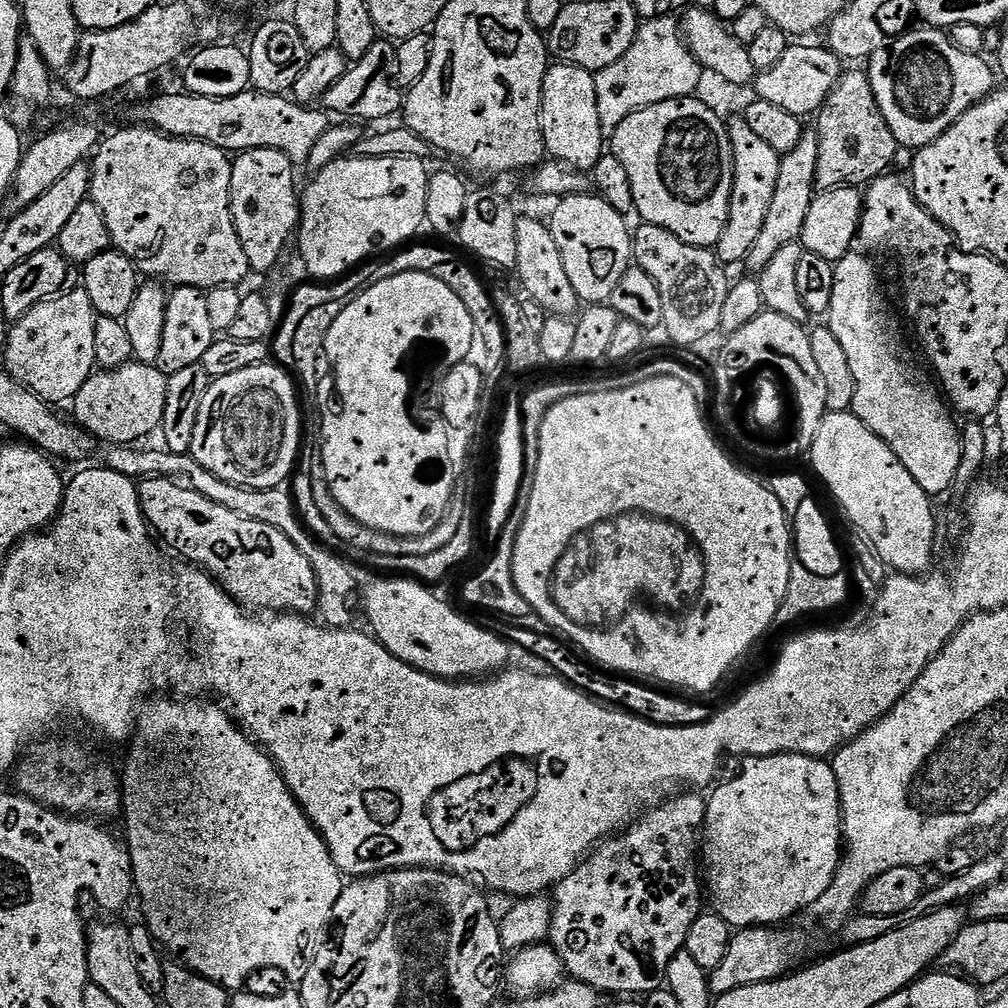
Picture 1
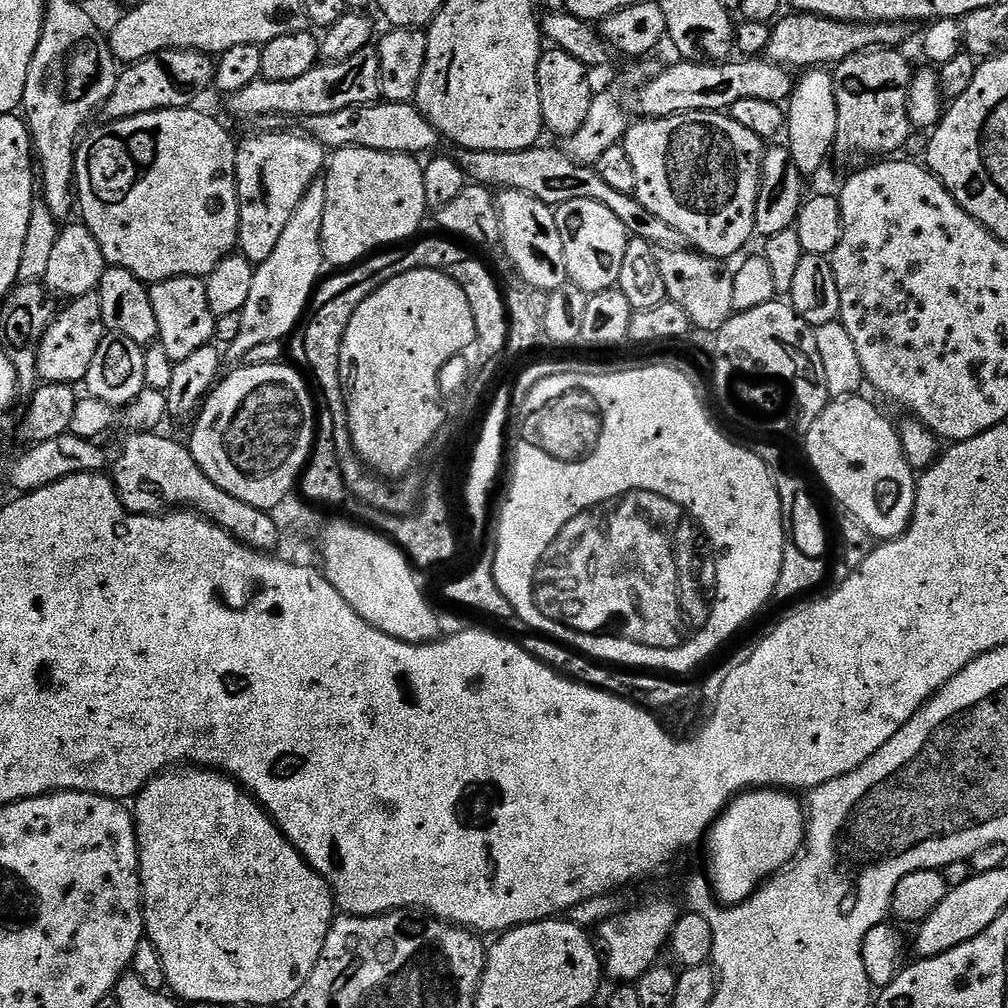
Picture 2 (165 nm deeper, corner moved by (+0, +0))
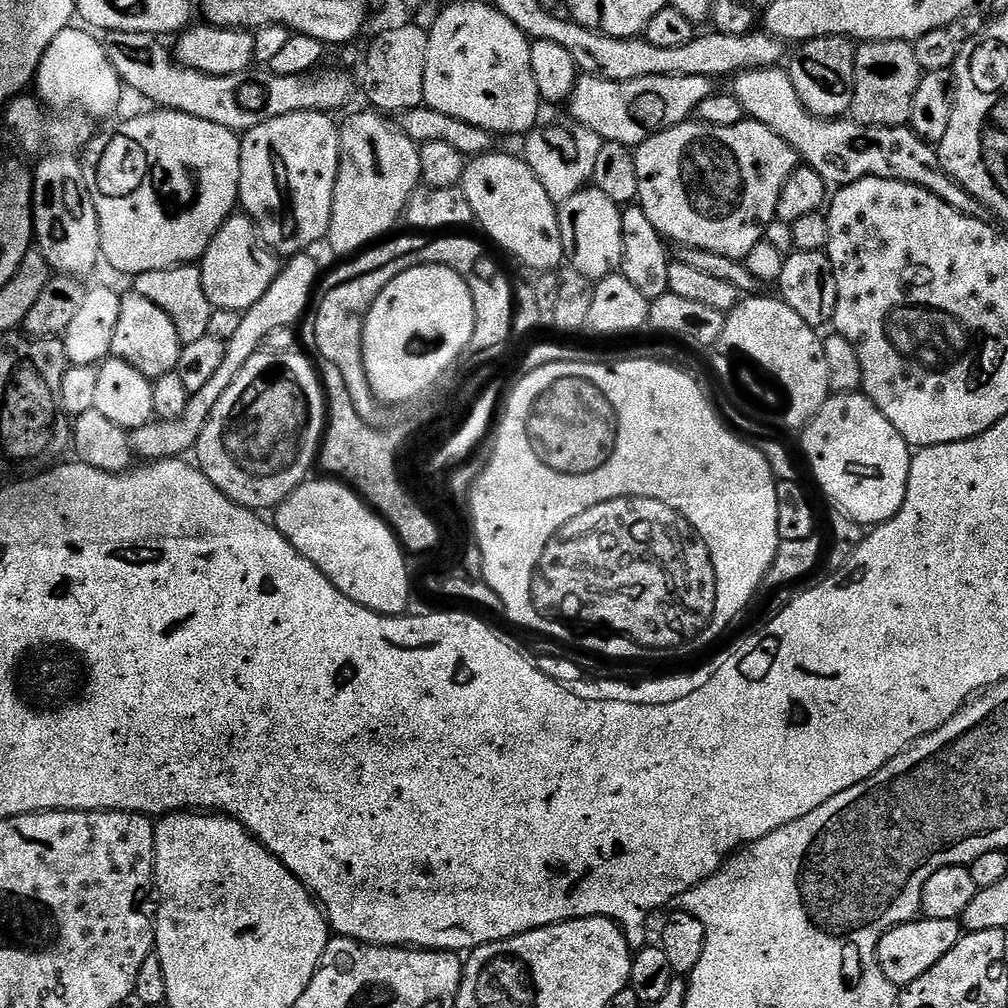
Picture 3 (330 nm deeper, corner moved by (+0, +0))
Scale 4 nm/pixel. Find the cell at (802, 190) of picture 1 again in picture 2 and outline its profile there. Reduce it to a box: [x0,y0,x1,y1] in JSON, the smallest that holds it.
[786,68,838,178]

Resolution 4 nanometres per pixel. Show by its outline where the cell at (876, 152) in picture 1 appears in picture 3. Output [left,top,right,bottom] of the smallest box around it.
[851,40,922,128]

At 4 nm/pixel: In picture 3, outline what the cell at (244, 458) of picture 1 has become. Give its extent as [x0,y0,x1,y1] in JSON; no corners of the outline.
[194,350,326,510]

